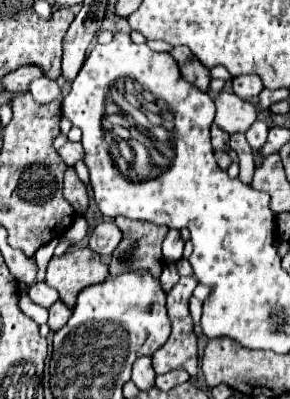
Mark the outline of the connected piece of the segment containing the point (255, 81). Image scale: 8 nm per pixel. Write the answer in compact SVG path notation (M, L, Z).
M240 75L240 77L232 79L232 89L238 97L250 99L250 97L260 95L264 85L262 85L262 79L258 75Z

